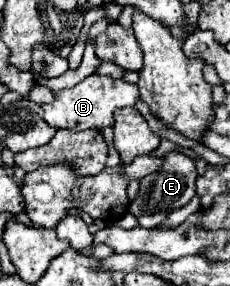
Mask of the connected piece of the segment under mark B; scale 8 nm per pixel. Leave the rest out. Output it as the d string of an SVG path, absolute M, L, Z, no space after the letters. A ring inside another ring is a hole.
M88 76L84 82L68 88L54 92L54 100L48 104L42 104L44 108L44 120L52 128L66 128L72 132L80 132L86 128L106 128L112 126L114 118L112 112L116 108L128 108L134 106L136 100L140 100L140 92L136 84L128 84L124 80L114 80L110 76Z

